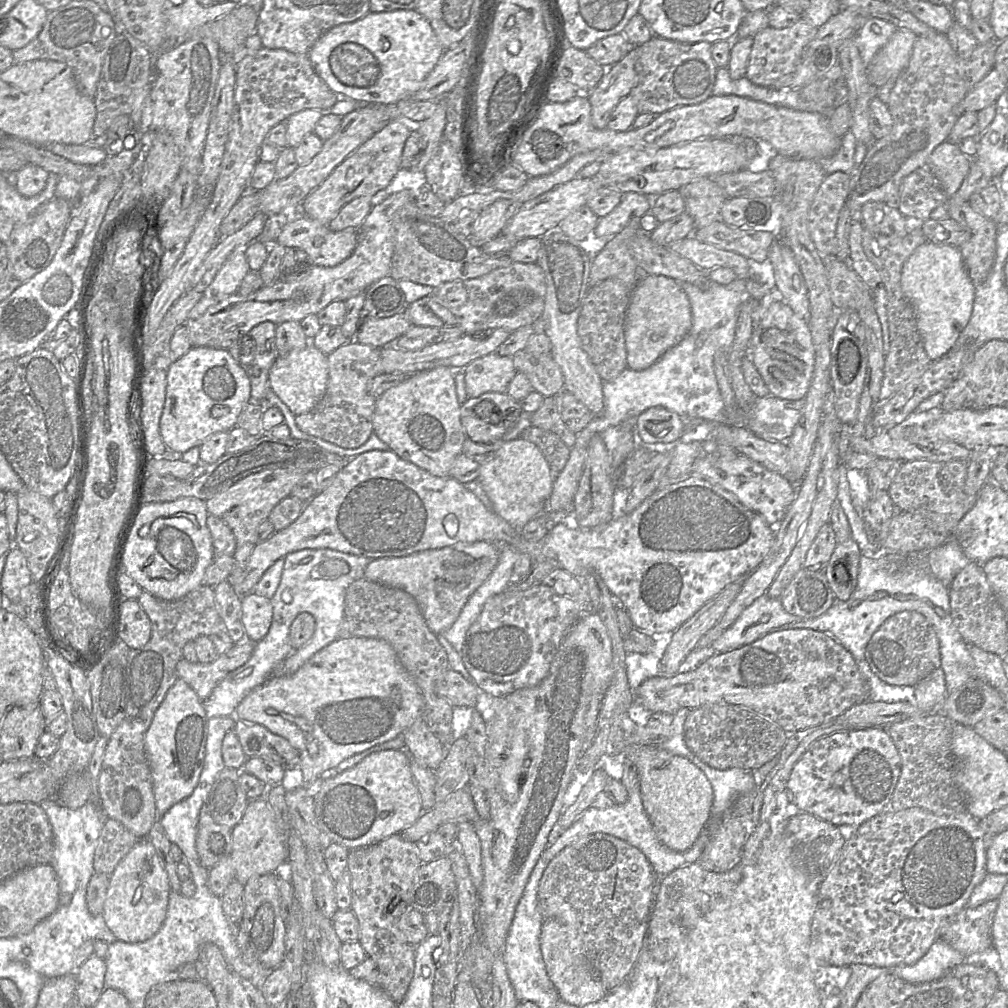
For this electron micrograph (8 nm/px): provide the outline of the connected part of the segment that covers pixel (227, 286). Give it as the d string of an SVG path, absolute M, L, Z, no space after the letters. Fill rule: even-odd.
M245 251L231 255L215 275L209 292L215 296L227 296L238 292L238 288L250 271Z

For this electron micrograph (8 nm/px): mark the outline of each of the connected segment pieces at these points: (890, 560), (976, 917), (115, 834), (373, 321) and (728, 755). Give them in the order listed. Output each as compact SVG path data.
M888 553L880 559L871 559L861 555L858 583L855 591L848 600L835 600L833 605L820 616L810 618L809 620L792 622L789 626L780 626L780 628L811 628L826 633L852 654L859 665L863 677L870 684L871 680L878 678L872 672L865 660L866 648L873 634L885 620L898 612L906 610L919 612L926 617L937 633L941 655L940 668L943 670L945 675L947 695L954 692L966 681L975 677L976 665L970 653L969 645L964 641L953 621L950 606L949 588L929 572L925 563L905 561L906 559L915 558L916 554Z
M994 899L982 905L965 907L950 919L939 935L939 941L945 942L966 958L992 949L992 924L999 900Z
M105 819L94 853L94 871L112 875L117 864L141 839L147 838L136 837L114 819Z
M404 313L387 318L364 316L355 336L355 341L360 344L382 348L393 344L411 326L411 322Z
M714 703L690 710L684 723L686 745L701 761L717 769L757 769L777 758L787 740L788 733L778 724L744 706Z

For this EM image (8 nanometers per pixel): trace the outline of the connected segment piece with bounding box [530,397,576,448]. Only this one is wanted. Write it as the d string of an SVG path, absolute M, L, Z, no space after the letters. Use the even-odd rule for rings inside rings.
M544 397L539 409L530 415L530 423L533 427L555 433L569 448L576 443L575 433L563 422L553 397Z

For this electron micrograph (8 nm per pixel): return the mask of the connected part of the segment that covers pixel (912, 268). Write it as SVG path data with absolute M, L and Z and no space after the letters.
M930 241L918 246L903 265L901 287L917 313L917 328L931 361L947 353L967 325L975 287L966 271L959 247Z

